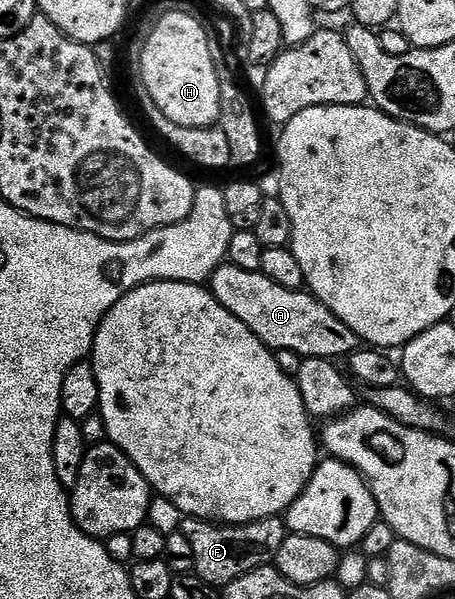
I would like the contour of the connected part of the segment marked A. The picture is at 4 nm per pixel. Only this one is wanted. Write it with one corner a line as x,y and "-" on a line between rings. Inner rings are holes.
223,264
213,274
211,293
219,304
223,304
223,308
227,308
227,312
231,312
231,316
238,318
264,346
268,346
274,352
286,350
297,353
302,359
342,360
341,358
347,357
356,346
359,346
357,334
351,332
351,328
347,328
347,324
343,324
343,320
336,318
319,299
308,292
279,288
279,284
275,284
265,274
243,272
243,268
235,268
232,264

